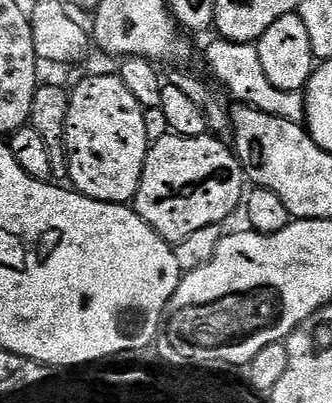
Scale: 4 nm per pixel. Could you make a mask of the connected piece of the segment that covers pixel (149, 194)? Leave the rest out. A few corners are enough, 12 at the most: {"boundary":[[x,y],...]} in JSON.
{"boundary":[[214,134],[150,145],[133,201],[174,246],[245,200]]}

